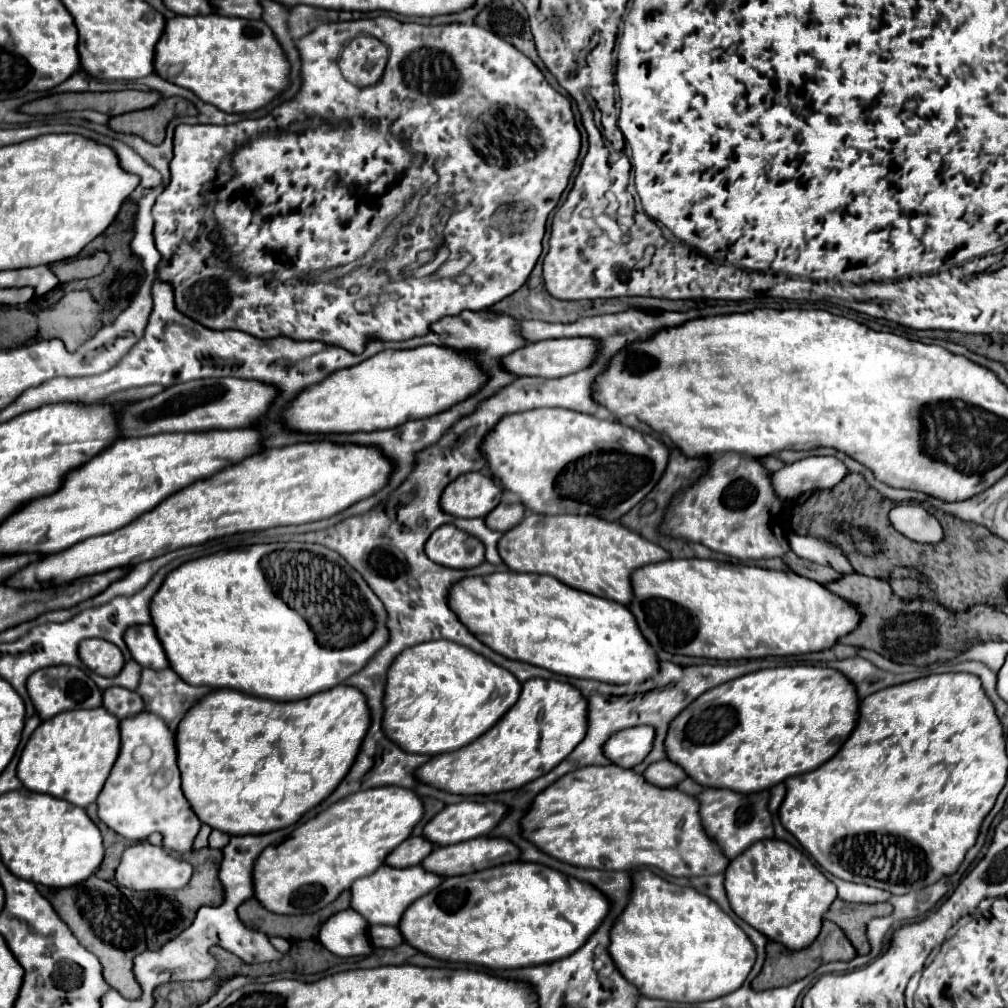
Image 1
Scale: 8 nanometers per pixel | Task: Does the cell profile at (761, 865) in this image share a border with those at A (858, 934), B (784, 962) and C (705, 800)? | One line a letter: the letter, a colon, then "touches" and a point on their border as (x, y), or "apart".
A: touches (828, 907)
B: touches (803, 947)
C: touches (750, 846)

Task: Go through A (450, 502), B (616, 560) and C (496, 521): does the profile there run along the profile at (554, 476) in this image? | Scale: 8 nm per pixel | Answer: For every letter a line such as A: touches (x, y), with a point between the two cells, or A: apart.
A: touches (495, 479)
B: touches (592, 515)
C: touches (517, 496)

